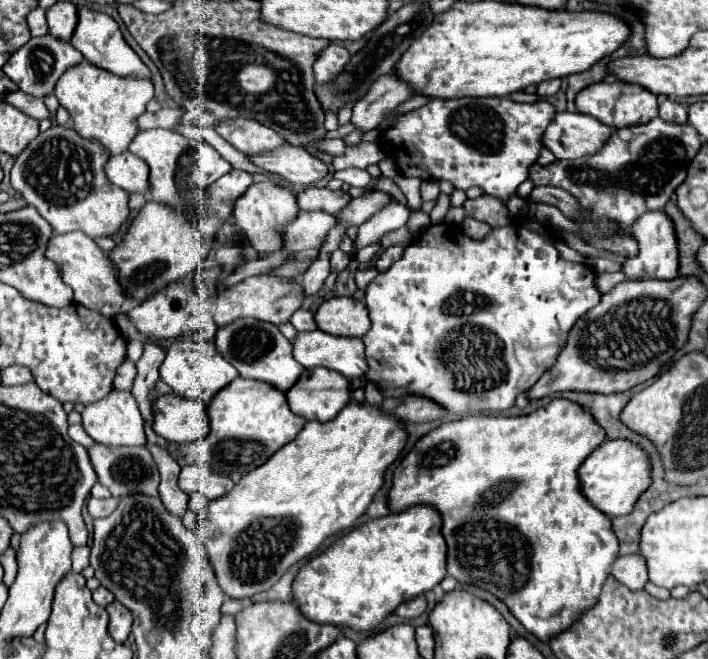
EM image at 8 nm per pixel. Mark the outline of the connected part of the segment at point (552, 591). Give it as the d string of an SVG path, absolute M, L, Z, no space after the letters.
M555 398L547 406L527 414L527 416L485 416L485 414L475 414L467 416L463 420L447 422L441 424L439 428L431 430L427 436L423 436L415 448L403 458L403 462L397 466L393 472L393 488L389 492L389 504L393 512L401 512L403 508L415 506L415 504L431 504L435 506L441 516L443 516L443 536L447 540L449 556L447 556L447 574L457 578L459 582L475 584L483 590L489 590L495 594L499 600L503 600L513 616L527 628L527 632L535 634L539 640L547 642L553 634L565 630L575 618L593 606L597 602L597 596L601 592L601 586L605 578L611 572L613 560L619 556L619 538L615 538L615 530L611 530L611 518L597 510L587 496L583 496L581 482L579 482L579 466L585 462L585 458L605 440L605 430L595 422L591 410L565 400L565 398Z

